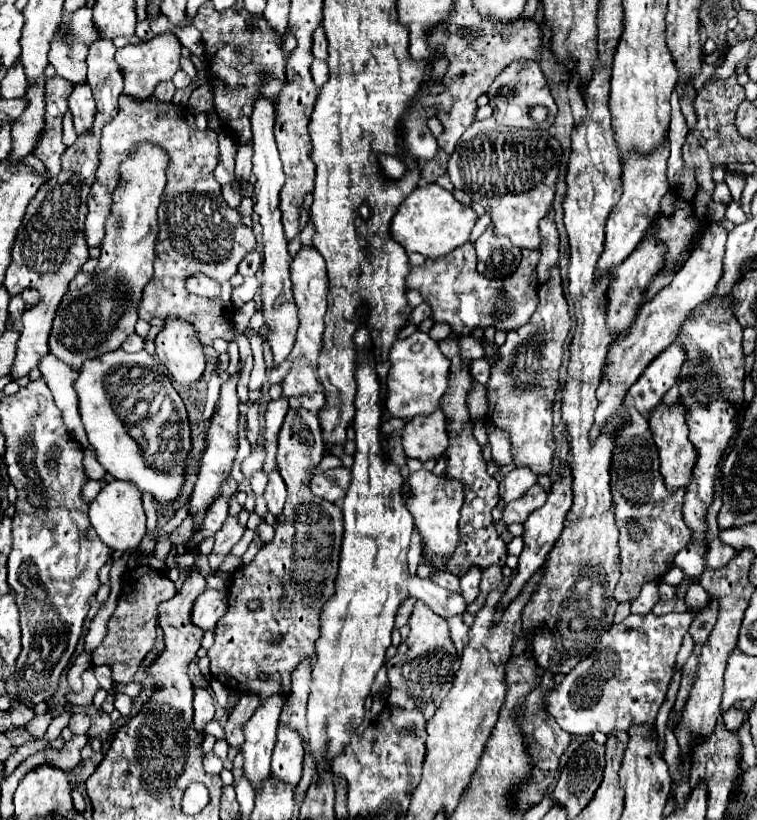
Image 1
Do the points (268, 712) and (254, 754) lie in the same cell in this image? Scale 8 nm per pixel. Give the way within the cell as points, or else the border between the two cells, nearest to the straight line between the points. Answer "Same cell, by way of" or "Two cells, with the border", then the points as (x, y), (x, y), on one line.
Same cell, by way of (263, 741), (252, 753)

